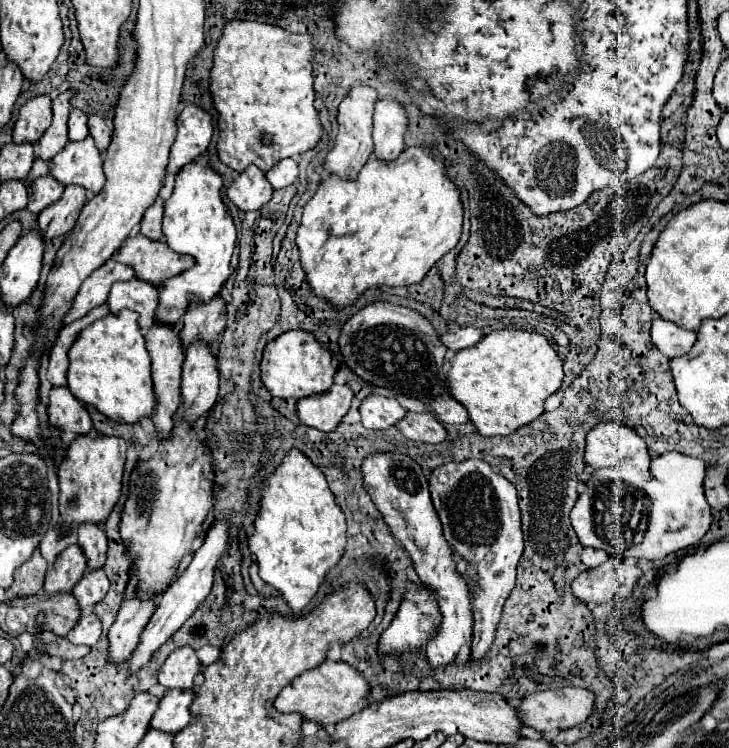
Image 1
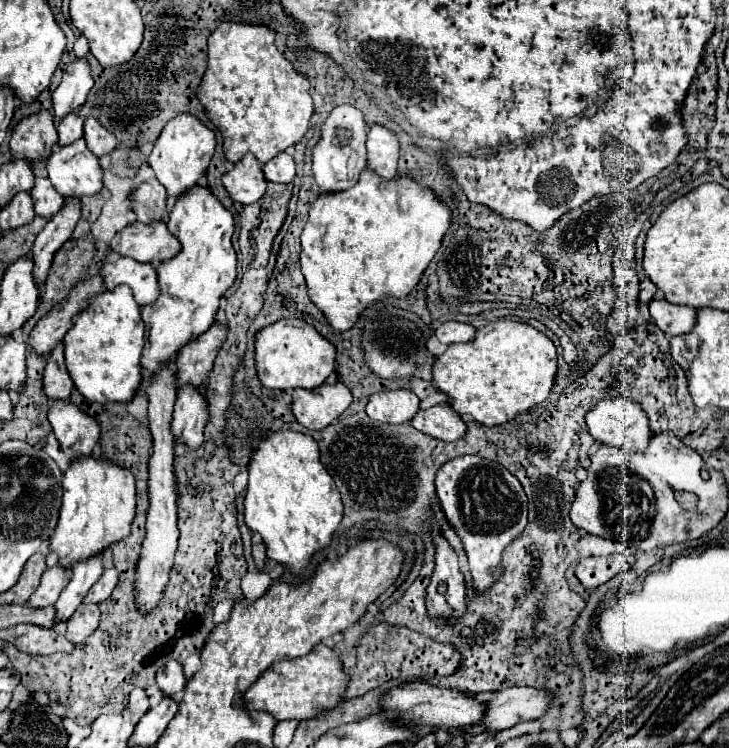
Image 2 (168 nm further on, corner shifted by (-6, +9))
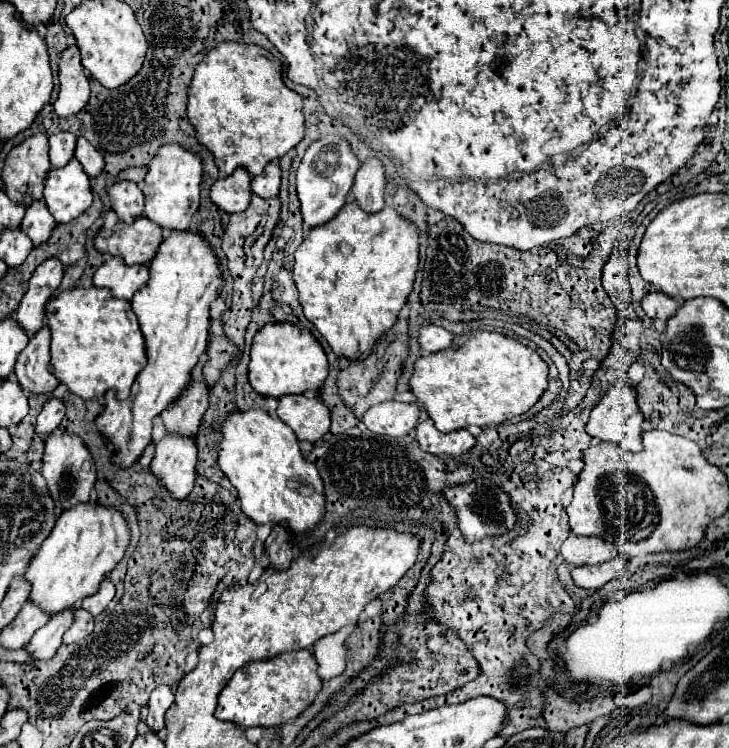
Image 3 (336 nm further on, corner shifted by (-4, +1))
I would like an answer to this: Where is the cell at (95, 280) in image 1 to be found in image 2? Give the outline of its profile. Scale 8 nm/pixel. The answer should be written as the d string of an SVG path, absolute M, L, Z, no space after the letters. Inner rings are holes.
M96 274L94 278L88 278L86 282L80 282L62 302L52 306L52 310L42 316L34 330L28 336L28 344L34 354L38 356L50 356L50 350L56 348L56 344L62 342L64 334L72 326L72 318L86 308L86 300L90 296L102 294L106 288L102 286L102 278Z

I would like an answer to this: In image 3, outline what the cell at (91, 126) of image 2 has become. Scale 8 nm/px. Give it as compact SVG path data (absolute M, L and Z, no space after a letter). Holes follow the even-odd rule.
M78 138L74 156L80 160L80 164L84 166L84 170L86 170L88 176L98 176L104 170L104 158L102 158L102 154L86 138Z

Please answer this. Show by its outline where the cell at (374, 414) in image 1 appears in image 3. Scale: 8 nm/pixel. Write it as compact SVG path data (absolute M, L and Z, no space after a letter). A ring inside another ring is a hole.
M382 402L372 406L364 416L362 422L366 424L368 430L376 434L386 434L386 436L406 436L414 430L418 418L418 408L414 404L404 404L404 402Z

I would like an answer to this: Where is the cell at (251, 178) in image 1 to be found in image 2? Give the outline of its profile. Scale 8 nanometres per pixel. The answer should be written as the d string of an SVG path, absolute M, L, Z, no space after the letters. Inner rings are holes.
M246 154L240 162L236 162L234 168L222 176L222 184L230 198L238 204L252 204L266 192L262 166L254 154Z

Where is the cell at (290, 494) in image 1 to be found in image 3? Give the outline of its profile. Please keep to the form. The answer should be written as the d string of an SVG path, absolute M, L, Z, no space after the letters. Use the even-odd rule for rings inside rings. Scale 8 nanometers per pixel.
M248 410L234 412L222 424L222 442L220 442L218 464L222 472L230 478L232 486L238 492L238 500L242 512L252 518L256 524L286 524L294 536L312 532L324 520L326 514L326 498L324 484L320 482L320 474L312 462L308 462L298 446L298 438L282 420L272 420L264 410Z

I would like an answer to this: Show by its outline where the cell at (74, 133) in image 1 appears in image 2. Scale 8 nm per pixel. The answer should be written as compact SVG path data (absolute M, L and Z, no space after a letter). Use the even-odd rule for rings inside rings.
M76 114L64 116L58 122L58 126L56 126L56 130L58 130L58 144L60 146L68 146L68 144L80 140L82 138L82 126L84 126L84 120L80 116L76 116Z

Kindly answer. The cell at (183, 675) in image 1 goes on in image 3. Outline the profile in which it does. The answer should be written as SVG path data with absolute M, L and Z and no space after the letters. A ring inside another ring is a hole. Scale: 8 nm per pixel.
M162 684L162 686L156 686L150 694L150 700L148 700L148 716L146 716L146 724L160 732L164 728L164 714L166 710L174 704L174 692L170 686Z

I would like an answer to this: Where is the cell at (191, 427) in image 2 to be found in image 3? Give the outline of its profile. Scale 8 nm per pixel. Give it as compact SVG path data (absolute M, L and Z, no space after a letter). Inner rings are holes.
M166 434L156 442L156 456L150 462L150 470L160 478L174 498L186 498L196 480L198 446L194 438L180 438L178 434Z

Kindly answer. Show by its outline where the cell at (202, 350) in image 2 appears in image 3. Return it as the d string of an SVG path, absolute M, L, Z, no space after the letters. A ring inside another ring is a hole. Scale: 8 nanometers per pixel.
M194 378L186 386L180 398L160 416L168 432L180 432L186 436L196 436L200 420L208 408L208 384L196 382Z

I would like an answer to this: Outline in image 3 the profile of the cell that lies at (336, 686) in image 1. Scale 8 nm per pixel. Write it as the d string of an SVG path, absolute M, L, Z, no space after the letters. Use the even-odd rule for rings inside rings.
M298 650L264 662L252 662L240 668L218 696L216 718L232 720L238 726L274 728L294 722L318 696L324 682L318 676L318 664L310 650Z

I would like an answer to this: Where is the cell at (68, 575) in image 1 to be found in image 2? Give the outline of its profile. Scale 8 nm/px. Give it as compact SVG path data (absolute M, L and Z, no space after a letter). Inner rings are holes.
M60 566L46 570L46 574L42 574L40 586L32 592L32 596L28 598L26 604L34 610L54 606L54 602L58 600L60 592L62 592L62 588L66 586L68 580L70 580L70 570L62 570Z

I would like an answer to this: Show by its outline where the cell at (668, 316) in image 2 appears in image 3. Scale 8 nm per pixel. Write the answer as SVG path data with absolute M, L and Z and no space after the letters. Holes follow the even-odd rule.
M650 292L648 296L642 298L644 312L652 320L660 320L660 322L668 322L668 318L672 318L672 314L676 314L676 310L680 306L682 306L682 300L680 298L666 296L662 292Z

